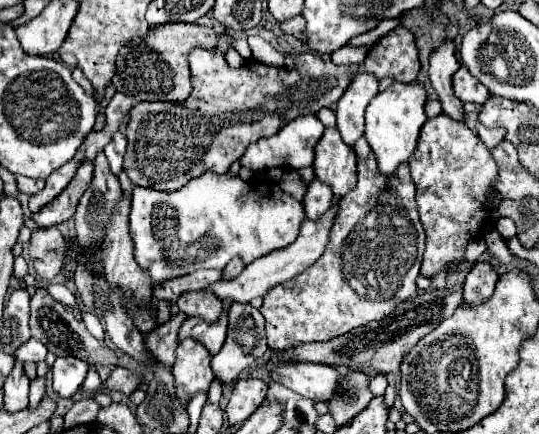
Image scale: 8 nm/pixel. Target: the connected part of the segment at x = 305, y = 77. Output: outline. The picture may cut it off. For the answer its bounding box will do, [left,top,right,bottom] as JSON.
[123,26,419,192]

